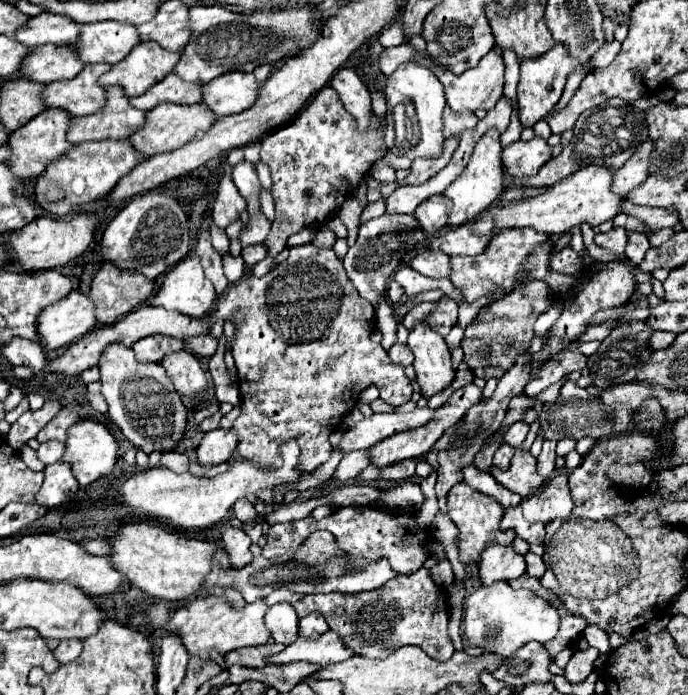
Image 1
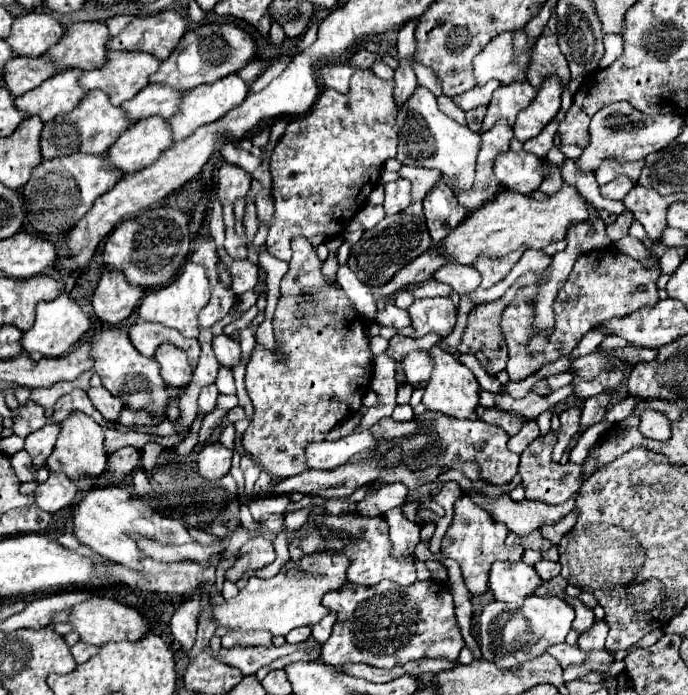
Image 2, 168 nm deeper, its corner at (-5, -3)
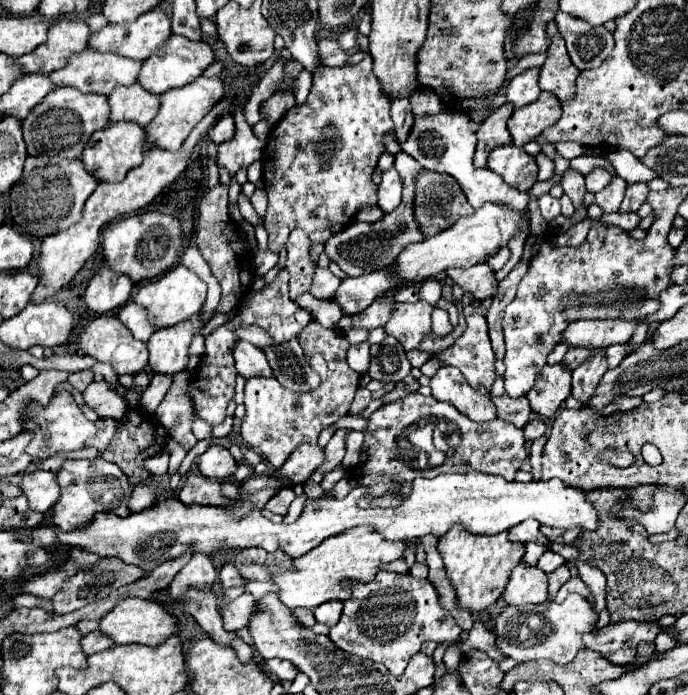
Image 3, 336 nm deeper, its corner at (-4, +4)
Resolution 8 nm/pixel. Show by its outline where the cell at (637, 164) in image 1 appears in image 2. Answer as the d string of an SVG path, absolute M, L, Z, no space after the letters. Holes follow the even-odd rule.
M618 176L616 180L600 186L600 192L604 198L610 198L610 200L622 200L632 188L632 182L626 180L626 176Z

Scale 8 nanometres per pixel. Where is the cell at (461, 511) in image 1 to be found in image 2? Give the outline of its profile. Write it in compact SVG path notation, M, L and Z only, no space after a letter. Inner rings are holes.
M462 496L456 502L454 520L442 538L442 554L446 558L452 558L458 562L462 576L464 576L464 584L470 590L470 594L480 596L488 590L488 572L496 560L518 562L522 558L524 548L522 546L506 546L504 544L506 536L508 536L508 528L490 520L490 514L486 510L478 508L468 496Z

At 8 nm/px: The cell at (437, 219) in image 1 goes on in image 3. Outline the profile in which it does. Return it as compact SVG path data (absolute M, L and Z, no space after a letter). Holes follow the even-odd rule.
M423 171L417 177L417 189L415 189L415 217L419 221L419 227L425 237L437 235L449 225L453 225L461 215L473 213L473 207L465 201L465 193L461 193L461 187L453 177L445 173L433 173L433 171Z

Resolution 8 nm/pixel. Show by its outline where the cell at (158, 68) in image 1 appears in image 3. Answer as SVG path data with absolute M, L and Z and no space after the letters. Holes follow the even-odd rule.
M87 47L85 51L75 53L63 69L53 71L51 81L59 87L69 85L69 87L75 87L83 93L109 95L119 85L133 85L139 77L139 71L141 71L141 61L133 61L129 57L121 57L121 55L115 55L115 53L101 53L101 51Z

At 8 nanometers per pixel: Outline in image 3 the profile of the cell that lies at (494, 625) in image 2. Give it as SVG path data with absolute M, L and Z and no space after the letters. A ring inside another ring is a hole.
M571 593L563 603L541 603L541 605L521 605L521 607L505 607L495 619L495 643L497 649L515 661L541 661L551 659L557 665L565 665L573 661L579 649L583 649L581 635L595 629L597 613L591 603Z

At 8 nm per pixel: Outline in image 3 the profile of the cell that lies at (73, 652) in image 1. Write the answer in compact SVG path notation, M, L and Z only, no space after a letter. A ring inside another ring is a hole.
M91 631L91 633L87 633L87 635L81 637L81 647L83 647L85 655L99 653L99 651L107 649L109 645L115 645L115 643L109 637L105 637L103 633L99 633L99 631Z

